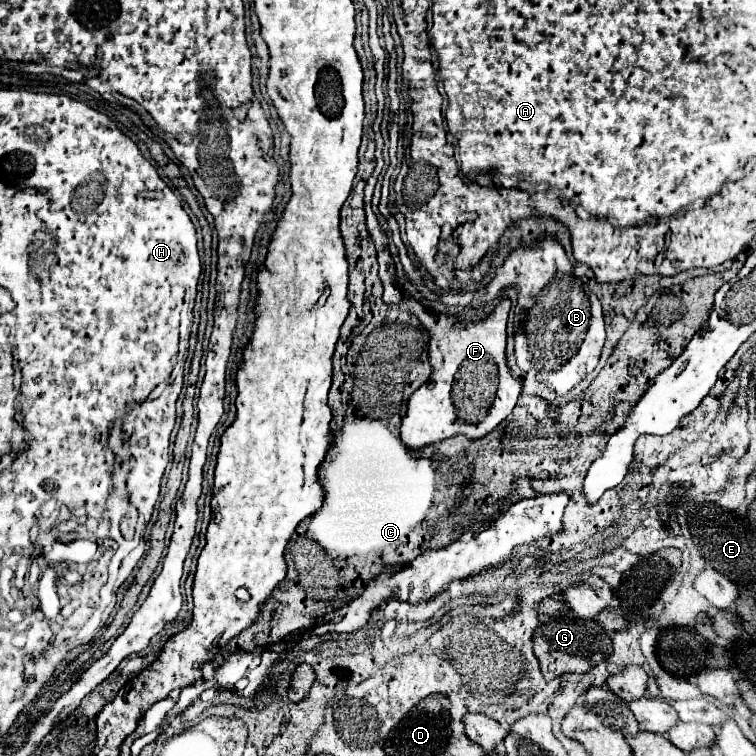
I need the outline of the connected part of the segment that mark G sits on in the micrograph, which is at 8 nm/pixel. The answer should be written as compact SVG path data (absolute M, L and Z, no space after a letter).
M566 612L560 616L542 616L540 622L542 624L534 634L534 652L546 680L554 680L566 672L590 672L598 662L608 660L608 654L612 652L612 640L596 620L584 620Z

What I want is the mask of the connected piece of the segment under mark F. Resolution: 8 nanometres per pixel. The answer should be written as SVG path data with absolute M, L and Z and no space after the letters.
M408 298L408 310L418 317L430 333L428 356L432 376L410 396L408 412L402 418L400 436L412 452L418 452L428 444L446 440L454 434L462 434L472 440L490 434L512 412L522 390L522 386L510 376L504 356L506 322L510 312L508 300L502 300L484 322L474 324L456 322L450 316L438 318L425 314L430 311L421 305L417 300Z

